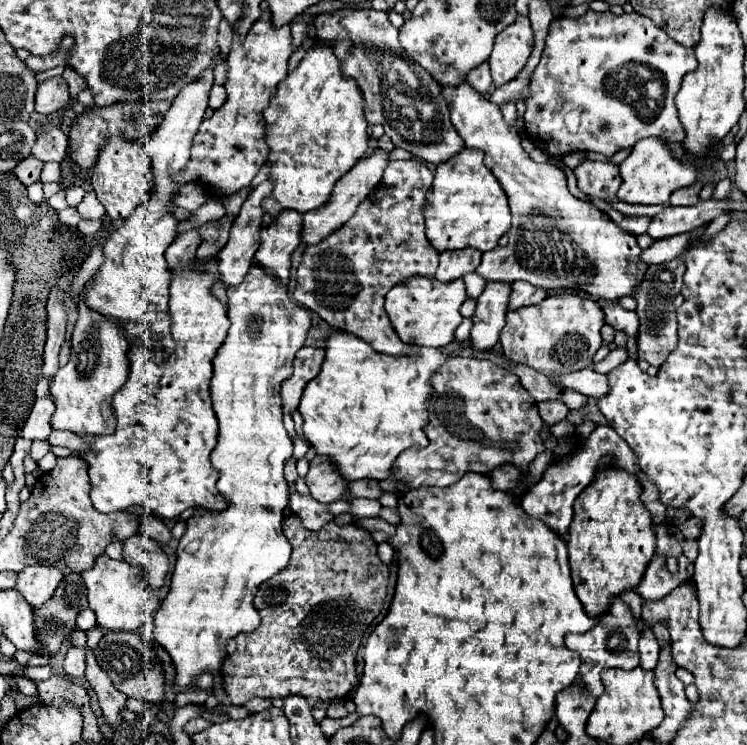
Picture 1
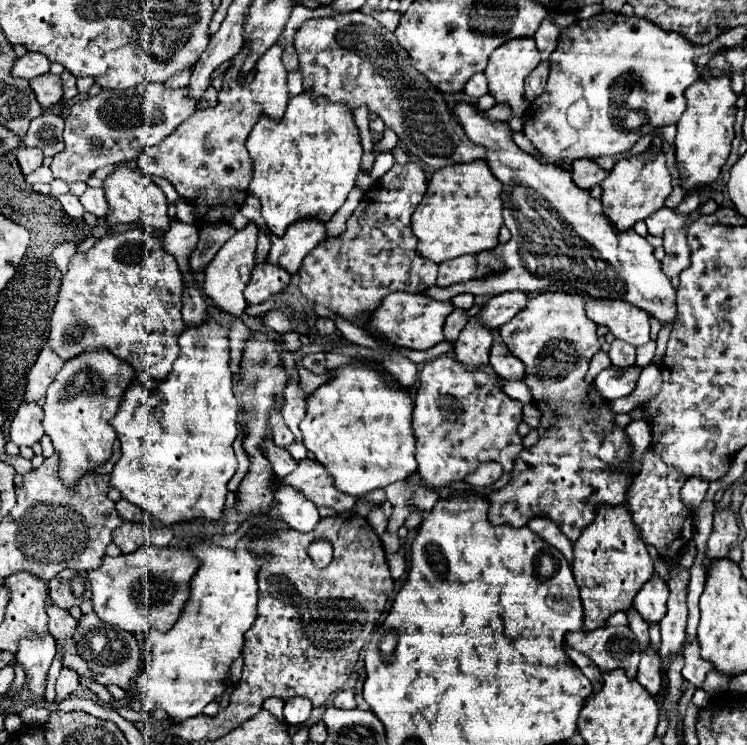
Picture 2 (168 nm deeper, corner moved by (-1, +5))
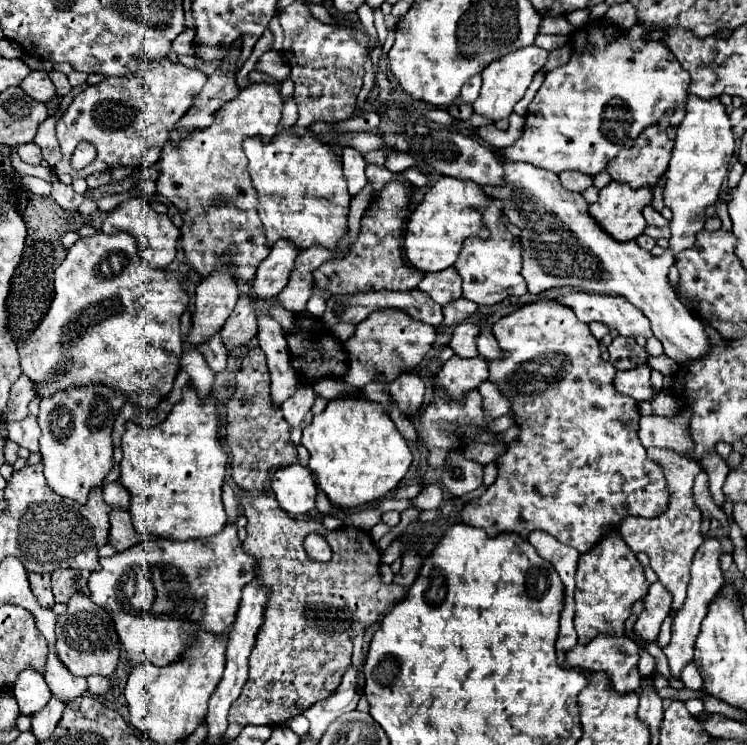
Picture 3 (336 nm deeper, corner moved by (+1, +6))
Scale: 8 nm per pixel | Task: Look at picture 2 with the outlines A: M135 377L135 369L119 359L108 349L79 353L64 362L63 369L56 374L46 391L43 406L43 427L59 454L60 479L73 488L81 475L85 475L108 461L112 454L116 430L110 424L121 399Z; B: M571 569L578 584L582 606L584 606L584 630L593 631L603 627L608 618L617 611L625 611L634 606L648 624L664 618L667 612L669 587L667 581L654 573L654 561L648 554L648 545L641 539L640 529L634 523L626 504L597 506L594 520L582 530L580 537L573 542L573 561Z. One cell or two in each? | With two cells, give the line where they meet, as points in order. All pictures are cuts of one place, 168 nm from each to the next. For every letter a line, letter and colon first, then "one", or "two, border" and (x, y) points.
A: one
B: two, border (653, 574), (633, 597), (633, 605)

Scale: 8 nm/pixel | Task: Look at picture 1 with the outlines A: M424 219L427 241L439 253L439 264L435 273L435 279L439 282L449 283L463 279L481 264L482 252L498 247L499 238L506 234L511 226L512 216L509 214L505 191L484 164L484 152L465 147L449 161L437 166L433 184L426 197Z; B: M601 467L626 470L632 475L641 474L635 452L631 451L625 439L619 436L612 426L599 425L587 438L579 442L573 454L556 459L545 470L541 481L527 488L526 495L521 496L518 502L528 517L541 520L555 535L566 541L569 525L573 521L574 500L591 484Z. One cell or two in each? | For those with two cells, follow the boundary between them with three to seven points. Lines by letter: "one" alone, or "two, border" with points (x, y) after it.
A: two, border (481, 252), (473, 247), (465, 247), (457, 250), (443, 250), (439, 253)
B: one

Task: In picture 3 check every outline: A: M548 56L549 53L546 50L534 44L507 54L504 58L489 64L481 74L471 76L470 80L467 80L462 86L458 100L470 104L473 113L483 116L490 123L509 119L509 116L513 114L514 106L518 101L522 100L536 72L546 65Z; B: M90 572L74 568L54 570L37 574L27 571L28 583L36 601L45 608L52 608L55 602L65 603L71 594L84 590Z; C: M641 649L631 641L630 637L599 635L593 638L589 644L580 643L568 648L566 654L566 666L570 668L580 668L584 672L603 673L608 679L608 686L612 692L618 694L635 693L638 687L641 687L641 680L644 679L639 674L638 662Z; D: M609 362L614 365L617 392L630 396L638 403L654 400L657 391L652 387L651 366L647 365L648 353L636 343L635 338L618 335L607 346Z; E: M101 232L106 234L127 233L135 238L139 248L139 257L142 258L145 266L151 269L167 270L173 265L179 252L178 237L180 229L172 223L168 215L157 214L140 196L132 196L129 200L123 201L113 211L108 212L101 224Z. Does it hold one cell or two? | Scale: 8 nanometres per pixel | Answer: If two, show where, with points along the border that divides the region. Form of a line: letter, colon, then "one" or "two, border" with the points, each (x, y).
A: two, border (481, 74), (481, 87), (471, 105)
B: two, border (51, 572), (50, 588), (55, 601)
C: one
D: two, border (646, 365), (643, 364), (636, 368), (624, 371), (618, 369), (616, 371)
E: one

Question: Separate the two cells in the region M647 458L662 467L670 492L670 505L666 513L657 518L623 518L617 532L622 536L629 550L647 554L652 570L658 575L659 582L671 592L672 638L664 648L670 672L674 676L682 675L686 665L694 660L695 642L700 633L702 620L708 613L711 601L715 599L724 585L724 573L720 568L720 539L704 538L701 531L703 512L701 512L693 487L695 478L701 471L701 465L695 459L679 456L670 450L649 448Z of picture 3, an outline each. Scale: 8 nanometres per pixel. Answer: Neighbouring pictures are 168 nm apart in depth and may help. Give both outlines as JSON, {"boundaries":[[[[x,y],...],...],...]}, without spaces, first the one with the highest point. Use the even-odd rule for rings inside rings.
{"boundaries":[[[[649,448],[647,458],[662,467],[667,480],[667,490],[670,492],[670,505],[666,513],[659,514],[657,518],[623,518],[617,532],[622,536],[629,550],[635,553],[647,554],[652,570],[658,575],[659,582],[671,592],[673,602],[671,614],[676,613],[686,600],[688,582],[691,575],[691,564],[698,548],[702,546],[705,538],[700,533],[703,512],[701,512],[693,487],[695,478],[701,471],[701,465],[695,459],[679,456],[670,450]]],[[[714,537],[705,538],[702,546],[698,548],[697,553],[693,557],[691,564],[690,581],[688,582],[686,600],[682,604],[681,608],[673,613],[674,622],[672,622],[672,638],[670,642],[664,648],[664,654],[667,658],[670,672],[674,676],[682,675],[682,672],[686,665],[694,660],[695,654],[695,642],[700,633],[700,627],[702,620],[708,613],[708,607],[711,601],[715,599],[719,591],[724,585],[724,573],[720,568],[720,539]]]]}

